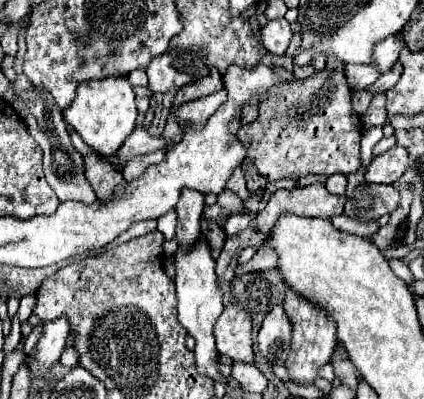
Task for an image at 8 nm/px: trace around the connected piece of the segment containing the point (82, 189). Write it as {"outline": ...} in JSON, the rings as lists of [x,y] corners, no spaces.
{"outline":[[[30,88],[28,92],[20,94],[24,108],[26,108],[26,126],[28,132],[32,134],[32,138],[38,142],[38,146],[44,152],[44,174],[46,174],[46,182],[50,184],[50,188],[56,192],[60,202],[68,202],[68,200],[78,200],[84,204],[92,204],[96,202],[96,194],[90,186],[90,182],[84,176],[84,160],[82,154],[72,146],[68,130],[66,130],[66,122],[62,118],[62,110],[54,104],[54,98],[40,88]]]}

